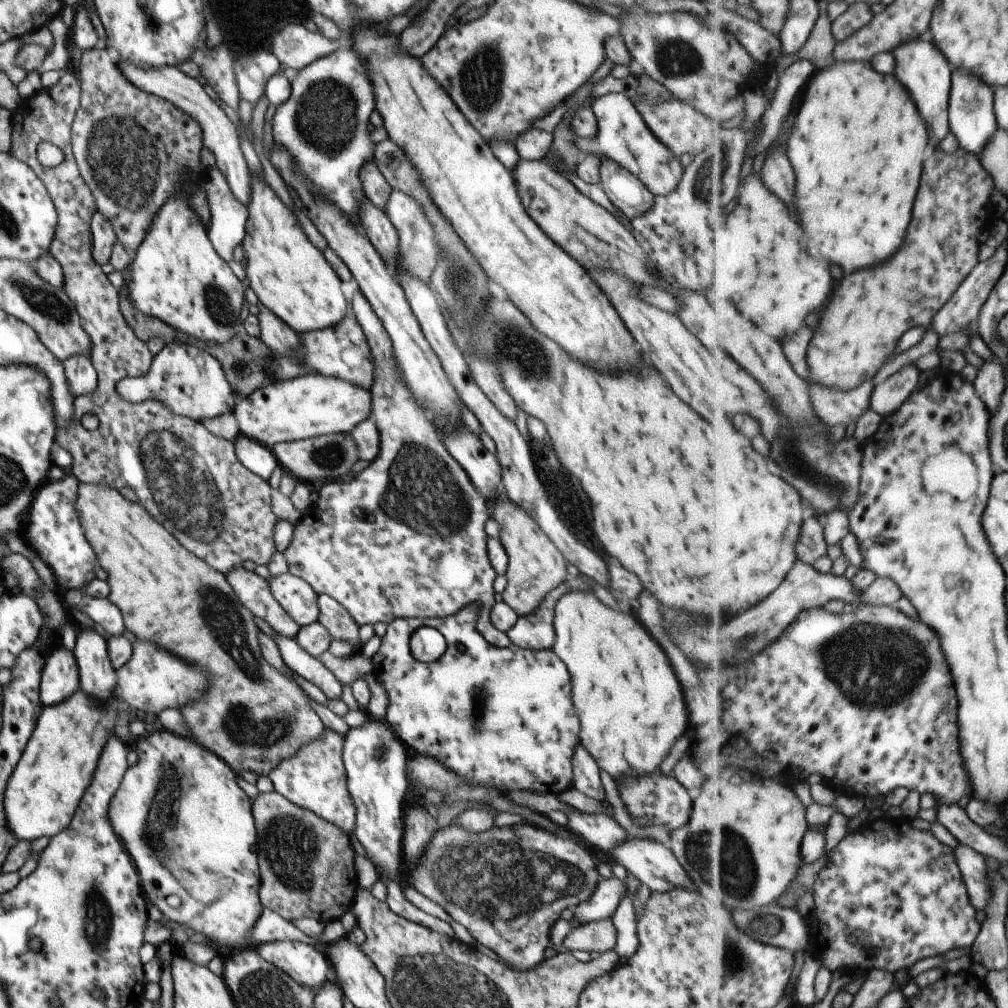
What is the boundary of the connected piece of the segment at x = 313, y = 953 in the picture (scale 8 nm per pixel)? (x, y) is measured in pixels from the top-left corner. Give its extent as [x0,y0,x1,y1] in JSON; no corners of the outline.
[255,940,332,992]

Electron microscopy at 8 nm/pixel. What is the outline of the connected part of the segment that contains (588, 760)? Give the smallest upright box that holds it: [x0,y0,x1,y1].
[572,746,606,802]

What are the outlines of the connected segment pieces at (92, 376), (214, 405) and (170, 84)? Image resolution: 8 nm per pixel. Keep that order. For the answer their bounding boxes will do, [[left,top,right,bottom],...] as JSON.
[[63,356,98,398],[116,342,237,421],[116,58,252,205]]

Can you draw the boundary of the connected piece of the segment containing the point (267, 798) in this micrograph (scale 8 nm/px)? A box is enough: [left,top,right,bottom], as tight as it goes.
[252,792,359,925]

